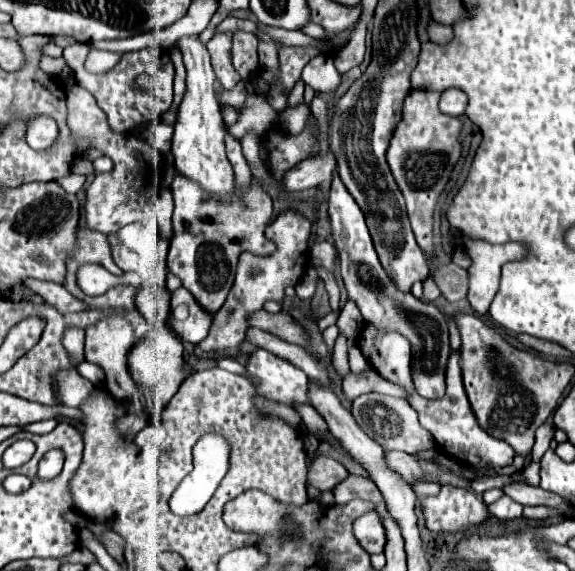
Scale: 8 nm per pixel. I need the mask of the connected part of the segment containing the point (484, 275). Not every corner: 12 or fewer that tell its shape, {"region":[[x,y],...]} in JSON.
{"region":[[457,236],[471,258],[467,300],[483,316],[501,264],[523,258],[511,242],[495,246]]}

